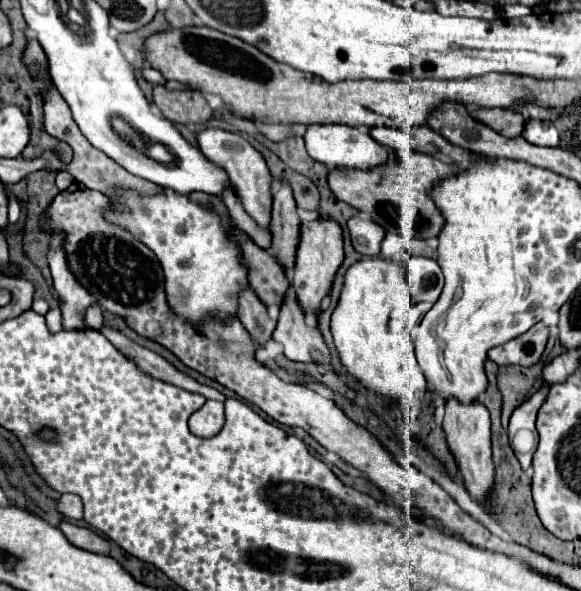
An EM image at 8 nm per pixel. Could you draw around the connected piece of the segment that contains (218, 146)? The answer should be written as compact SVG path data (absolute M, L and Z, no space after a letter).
M203 129L201 133L197 133L197 141L201 147L201 153L213 161L215 165L219 165L223 171L227 171L229 181L235 187L235 193L243 205L243 209L249 213L249 217L263 229L269 229L271 223L271 173L265 165L265 159L261 157L261 153L257 149L253 149L249 145L249 141L245 141L241 135L231 133L231 131L223 131L223 129Z

